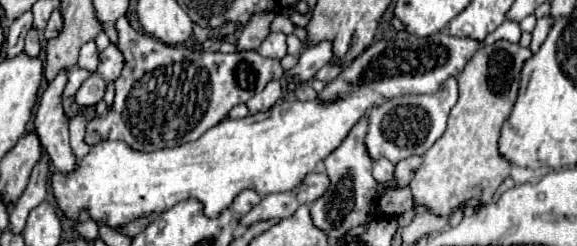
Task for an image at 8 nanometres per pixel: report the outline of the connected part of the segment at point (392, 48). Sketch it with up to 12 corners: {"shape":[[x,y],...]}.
{"shape":[[379,40],[317,100],[139,152],[101,140],[51,174],[71,222],[119,230],[189,198],[293,190],[369,108],[433,94],[479,46]]}

